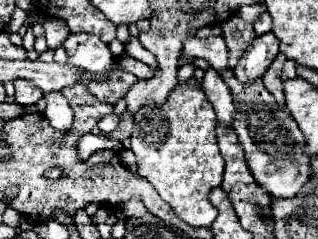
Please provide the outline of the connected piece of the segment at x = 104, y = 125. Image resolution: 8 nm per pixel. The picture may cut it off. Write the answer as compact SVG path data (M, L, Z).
M114 113L108 114L100 119L98 122L98 128L105 133L110 133L117 128L119 122L119 116L115 115Z

